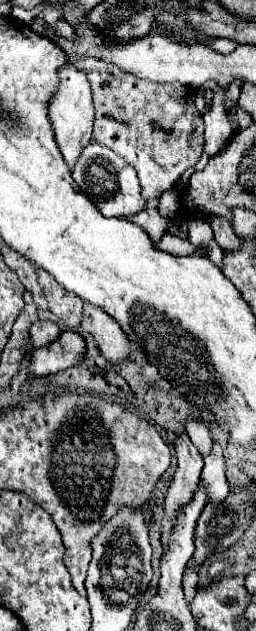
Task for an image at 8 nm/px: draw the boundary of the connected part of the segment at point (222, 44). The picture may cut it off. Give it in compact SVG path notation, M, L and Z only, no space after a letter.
M213 39L213 41L209 43L209 47L211 47L211 49L217 49L219 53L231 53L231 51L235 51L237 43L235 43L233 39Z

